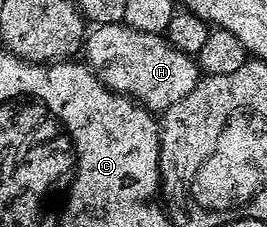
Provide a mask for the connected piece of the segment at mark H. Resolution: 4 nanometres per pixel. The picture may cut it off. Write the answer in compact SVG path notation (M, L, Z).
M126 23L96 24L93 29L82 45L82 56L88 67L110 91L131 96L153 114L162 114L174 102L186 98L200 81L200 65L161 34L134 30Z

